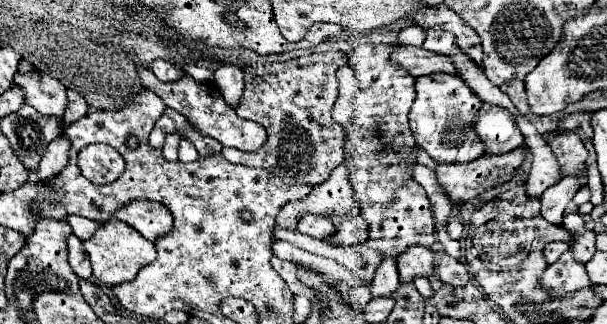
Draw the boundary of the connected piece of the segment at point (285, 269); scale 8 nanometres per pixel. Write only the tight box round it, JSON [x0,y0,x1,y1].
[272,257,308,295]

